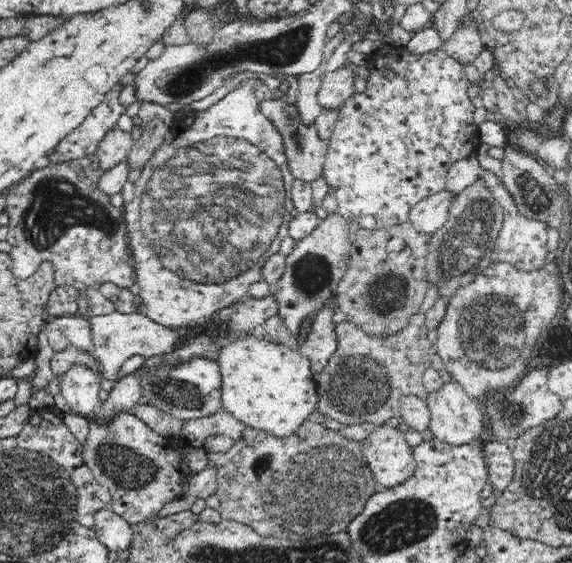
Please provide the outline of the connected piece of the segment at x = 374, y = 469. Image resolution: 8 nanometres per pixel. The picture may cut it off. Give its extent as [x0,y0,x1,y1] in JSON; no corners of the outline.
[361,425,415,489]

